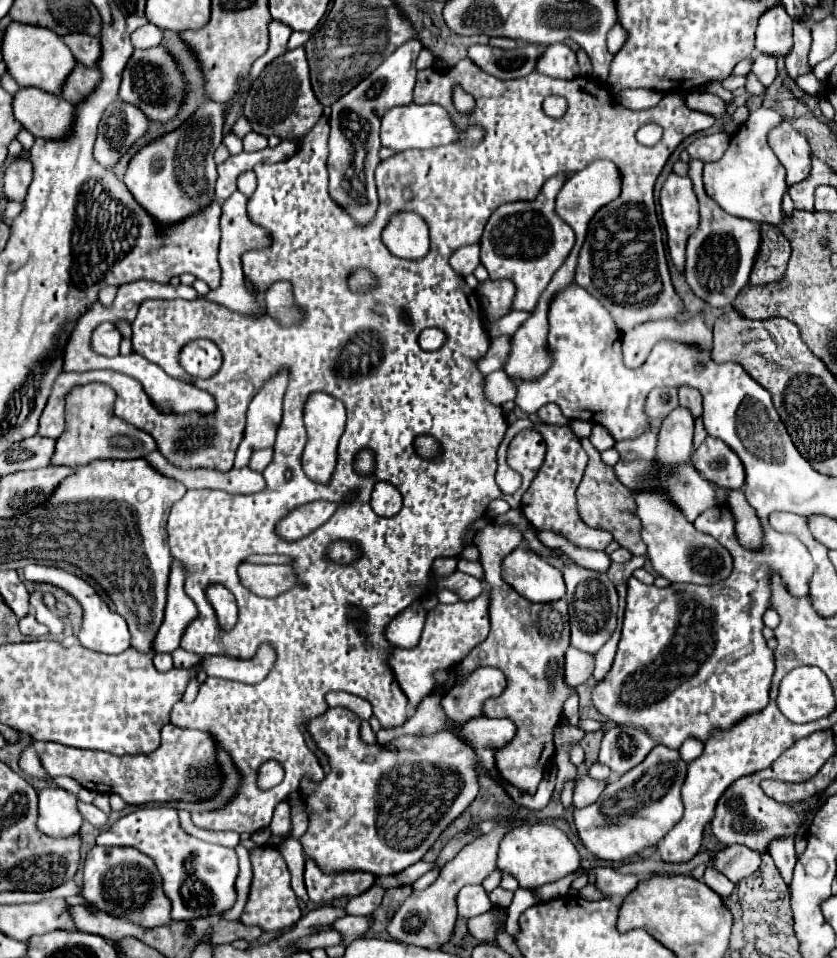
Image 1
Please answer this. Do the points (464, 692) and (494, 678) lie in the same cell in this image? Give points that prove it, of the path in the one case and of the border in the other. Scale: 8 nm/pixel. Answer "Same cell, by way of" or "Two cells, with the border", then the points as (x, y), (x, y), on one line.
Same cell, by way of (478, 680)

